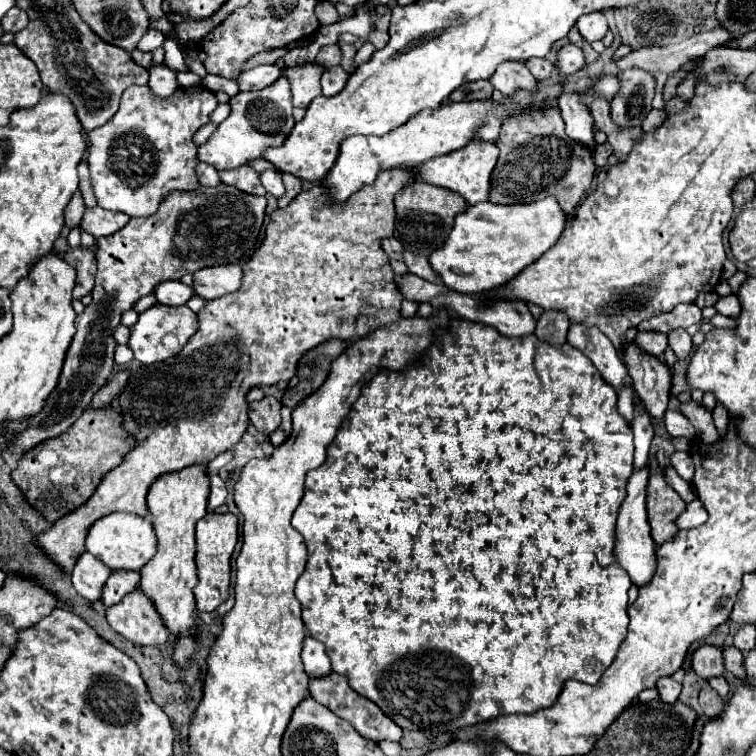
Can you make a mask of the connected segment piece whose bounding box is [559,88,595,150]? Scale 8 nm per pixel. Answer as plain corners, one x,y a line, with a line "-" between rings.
561,88
561,94
565,94
565,98
561,98
561,116
565,120
567,126
567,136
575,142
579,142
581,146
587,148
595,148
595,140
593,140
593,120
591,120
591,112
587,106
581,106
581,102
577,102
577,98
573,98
573,94
577,92
569,92
565,88

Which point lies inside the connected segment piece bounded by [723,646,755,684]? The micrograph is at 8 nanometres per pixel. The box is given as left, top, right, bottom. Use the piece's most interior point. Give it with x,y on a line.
733,659

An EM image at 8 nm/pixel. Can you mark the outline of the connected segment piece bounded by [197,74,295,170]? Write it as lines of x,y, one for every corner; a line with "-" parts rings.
285,74
271,86
255,92
237,92
229,98
231,114
225,122
217,126
217,130
209,136
209,140
199,146
197,156
201,162
215,166
217,170
231,170
245,164
251,158
259,158
265,148
281,146
281,142
289,136
295,126
291,116
291,84

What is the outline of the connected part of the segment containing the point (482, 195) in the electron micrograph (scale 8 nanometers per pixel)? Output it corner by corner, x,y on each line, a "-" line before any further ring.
477,140
477,142
471,142
469,146
465,146
465,150
457,150
457,154
445,154
445,158
435,158
433,162
415,166
411,170
411,176
417,180
423,180
427,184
449,188
449,190
461,194
467,200
467,204
477,204
477,202
487,200
489,178
491,178
497,158
499,158
499,148
493,142

